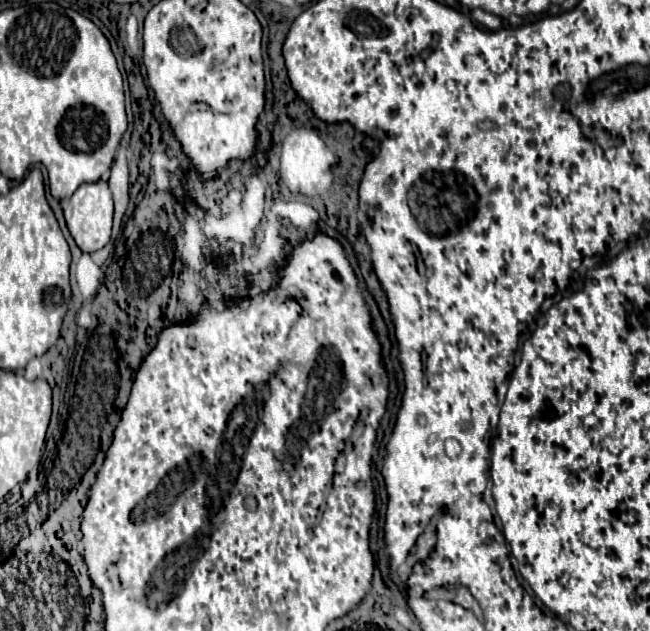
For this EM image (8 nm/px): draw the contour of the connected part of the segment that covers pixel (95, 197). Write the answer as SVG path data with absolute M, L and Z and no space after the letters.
M104 179L96 183L82 183L70 197L70 213L66 215L66 225L76 241L76 245L84 253L92 253L102 249L108 239L110 239L110 229L112 229L112 213L114 213L114 201L112 201L112 191Z

